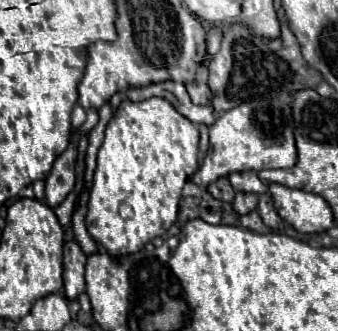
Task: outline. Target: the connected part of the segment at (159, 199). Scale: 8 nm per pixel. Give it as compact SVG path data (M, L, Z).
M152 96L142 102L122 100L106 126L104 142L96 156L96 172L88 202L86 226L90 236L100 242L110 256L126 256L138 252L148 240L162 236L176 220L178 202L186 180L198 170L198 144L200 134L196 124L178 114L170 102Z

